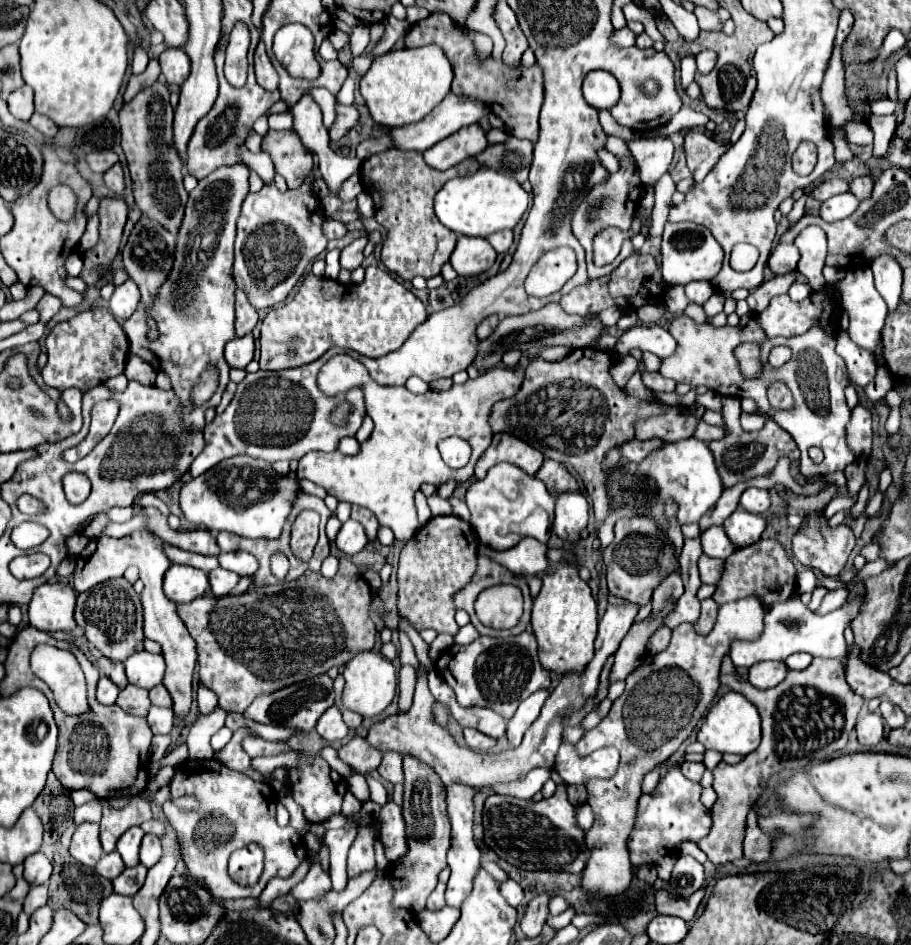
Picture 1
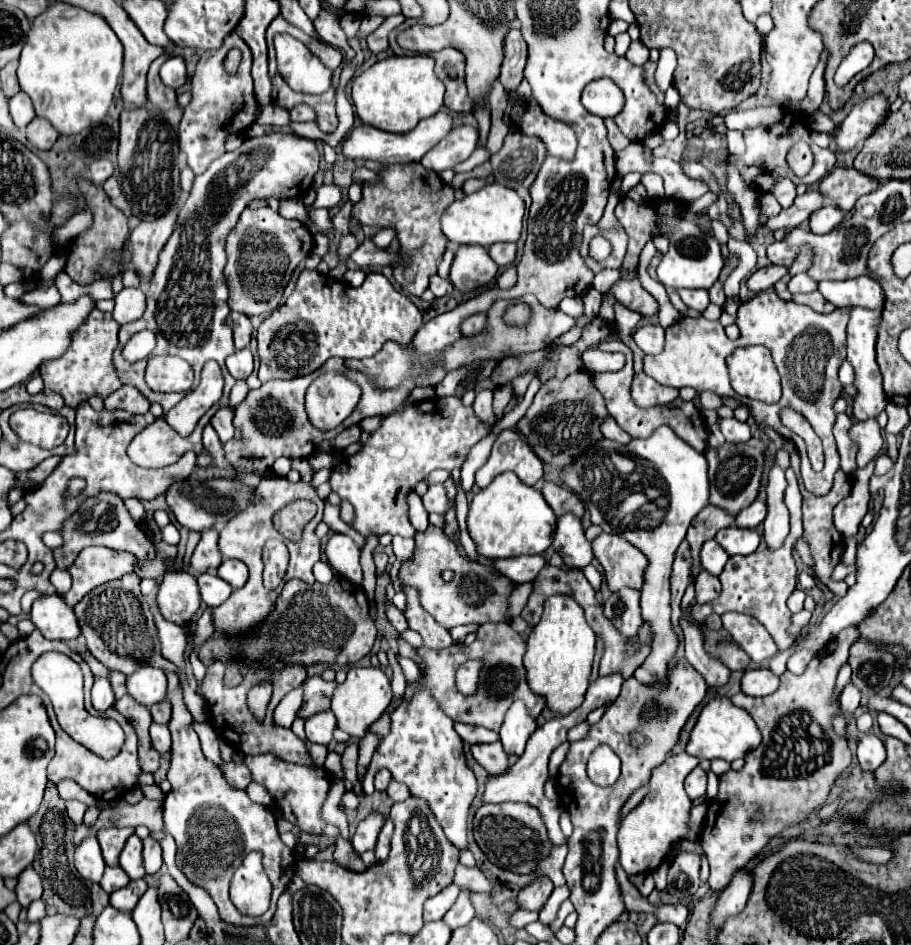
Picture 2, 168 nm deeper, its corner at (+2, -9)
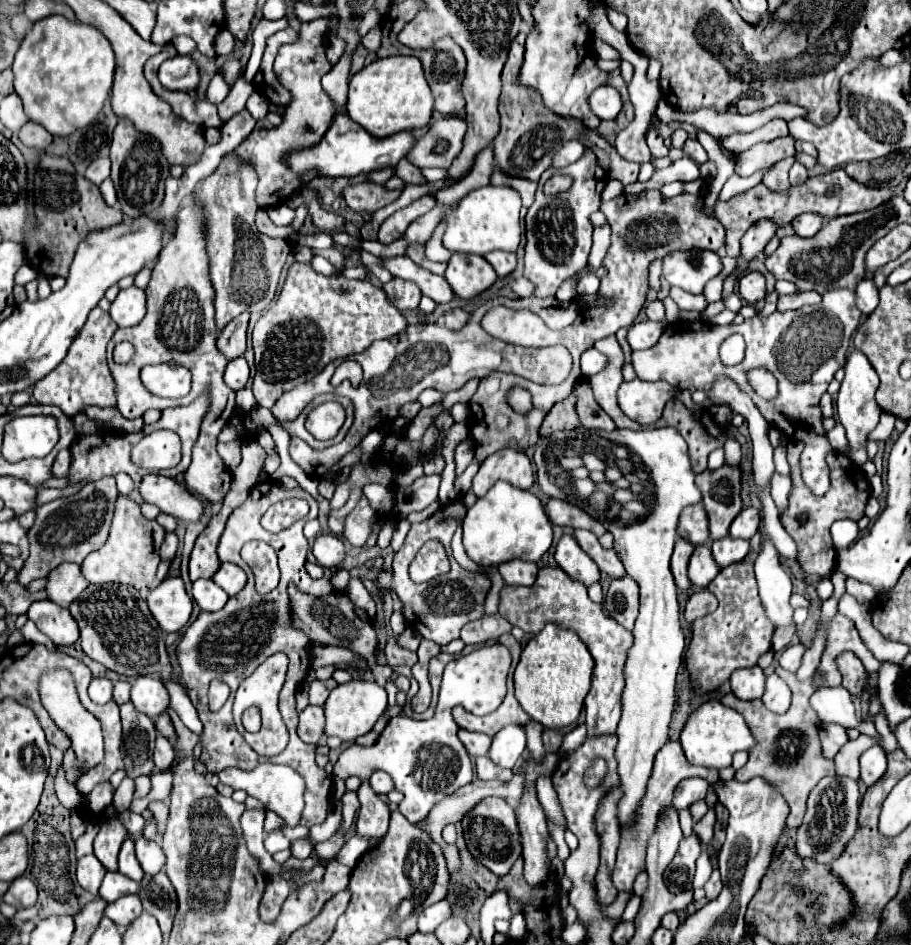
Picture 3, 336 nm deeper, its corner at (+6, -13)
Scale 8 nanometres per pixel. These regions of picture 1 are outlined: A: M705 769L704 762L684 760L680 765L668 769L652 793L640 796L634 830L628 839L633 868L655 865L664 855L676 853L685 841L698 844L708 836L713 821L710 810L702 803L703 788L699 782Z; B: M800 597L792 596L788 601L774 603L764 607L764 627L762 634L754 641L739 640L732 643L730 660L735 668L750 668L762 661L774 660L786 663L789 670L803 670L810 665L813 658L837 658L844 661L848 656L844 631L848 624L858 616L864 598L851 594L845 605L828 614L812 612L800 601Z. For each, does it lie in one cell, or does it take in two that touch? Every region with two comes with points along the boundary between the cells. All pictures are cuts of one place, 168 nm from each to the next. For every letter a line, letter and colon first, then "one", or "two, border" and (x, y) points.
A: two, border (680, 765), (679, 768), (683, 774), (689, 779), (698, 782)
B: two, border (812, 658), (807, 652), (795, 652), (790, 654), (785, 661)

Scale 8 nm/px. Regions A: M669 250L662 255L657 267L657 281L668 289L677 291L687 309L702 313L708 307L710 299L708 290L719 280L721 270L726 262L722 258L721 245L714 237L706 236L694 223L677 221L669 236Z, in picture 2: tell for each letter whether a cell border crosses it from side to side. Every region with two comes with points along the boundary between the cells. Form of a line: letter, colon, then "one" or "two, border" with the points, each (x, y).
A: two, border (707, 290), (703, 288), (681, 288), (677, 291)

